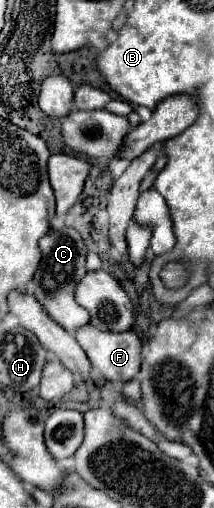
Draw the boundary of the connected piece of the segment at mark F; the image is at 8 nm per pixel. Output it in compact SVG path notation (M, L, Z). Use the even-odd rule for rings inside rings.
M87 324L85 328L81 328L81 332L75 332L77 342L81 344L81 348L85 350L85 354L89 356L93 368L97 372L101 372L105 376L105 380L113 382L115 386L127 384L131 382L141 368L141 340L135 332L101 332L97 328L93 328L91 324Z

